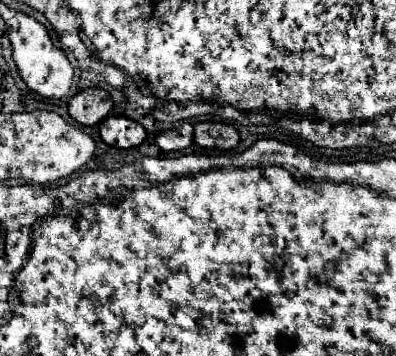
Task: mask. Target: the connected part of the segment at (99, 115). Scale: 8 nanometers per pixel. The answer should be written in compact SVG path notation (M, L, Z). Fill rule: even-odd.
M85 89L69 99L69 115L81 125L101 123L113 107L113 101L103 89Z

